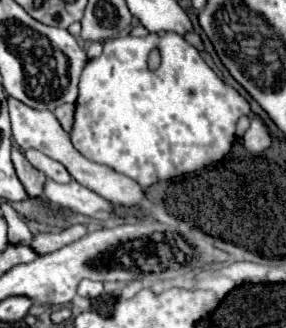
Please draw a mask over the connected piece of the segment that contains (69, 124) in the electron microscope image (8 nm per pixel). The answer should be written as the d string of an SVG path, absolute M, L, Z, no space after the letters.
M65 104L65 106L59 106L55 110L55 116L57 116L57 120L59 120L59 124L63 126L65 132L71 132L71 128L73 128L73 114L75 114L73 104Z

